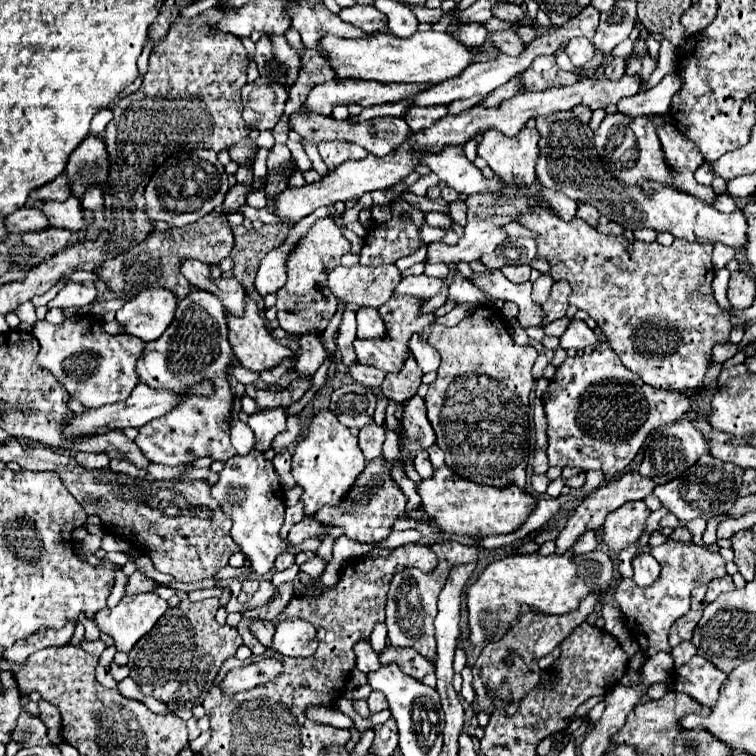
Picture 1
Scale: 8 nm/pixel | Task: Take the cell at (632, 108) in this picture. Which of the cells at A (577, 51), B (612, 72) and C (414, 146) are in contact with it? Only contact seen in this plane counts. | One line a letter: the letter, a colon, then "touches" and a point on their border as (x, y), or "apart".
A: apart
B: apart
C: touches (628, 96)

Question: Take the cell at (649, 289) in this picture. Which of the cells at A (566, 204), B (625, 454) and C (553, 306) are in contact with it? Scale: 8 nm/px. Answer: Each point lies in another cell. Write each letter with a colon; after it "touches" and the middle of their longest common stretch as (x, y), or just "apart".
A: touches (563, 219)
B: touches (642, 379)
C: touches (570, 287)

